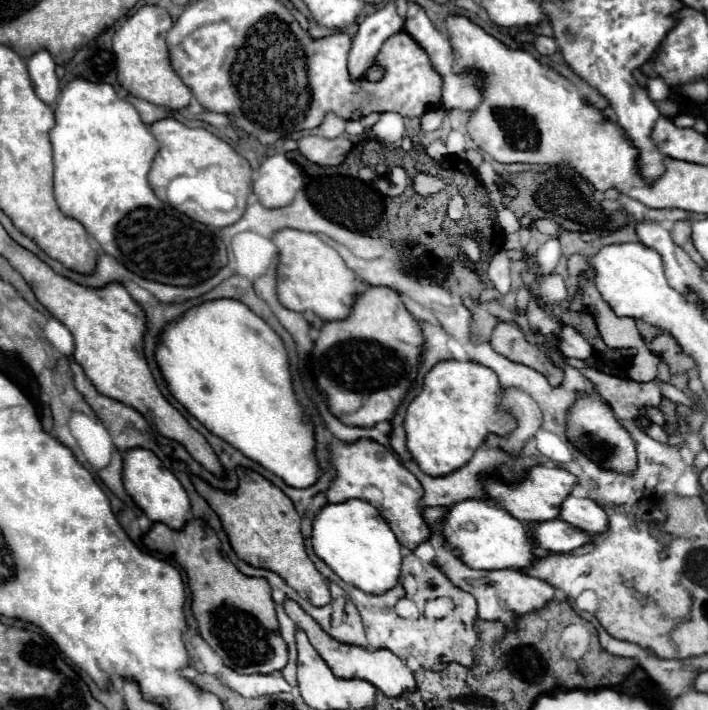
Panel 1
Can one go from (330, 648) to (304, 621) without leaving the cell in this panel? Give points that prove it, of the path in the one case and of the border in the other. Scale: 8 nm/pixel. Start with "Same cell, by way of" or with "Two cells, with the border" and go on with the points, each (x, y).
Same cell, by way of (318, 634)

